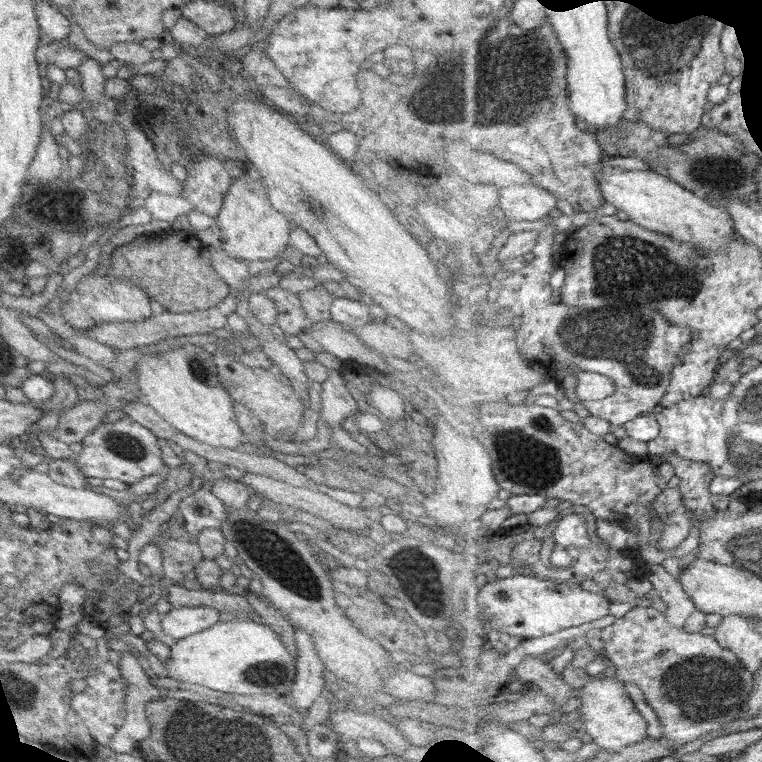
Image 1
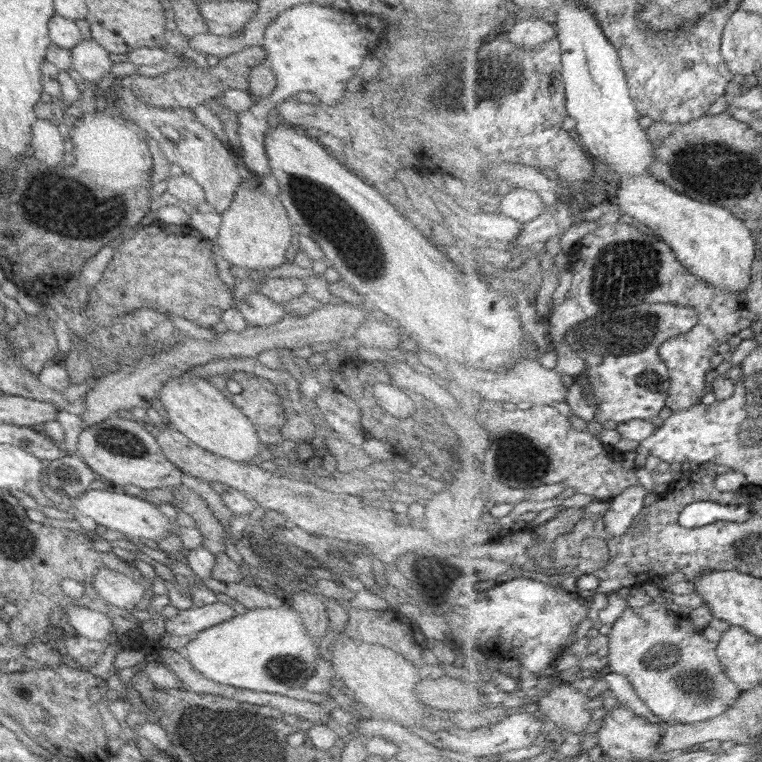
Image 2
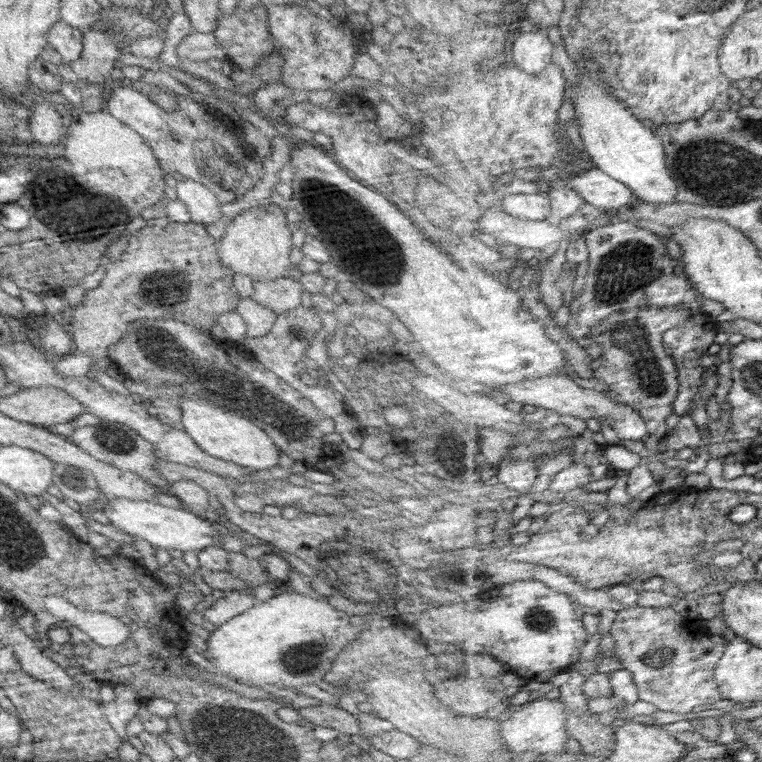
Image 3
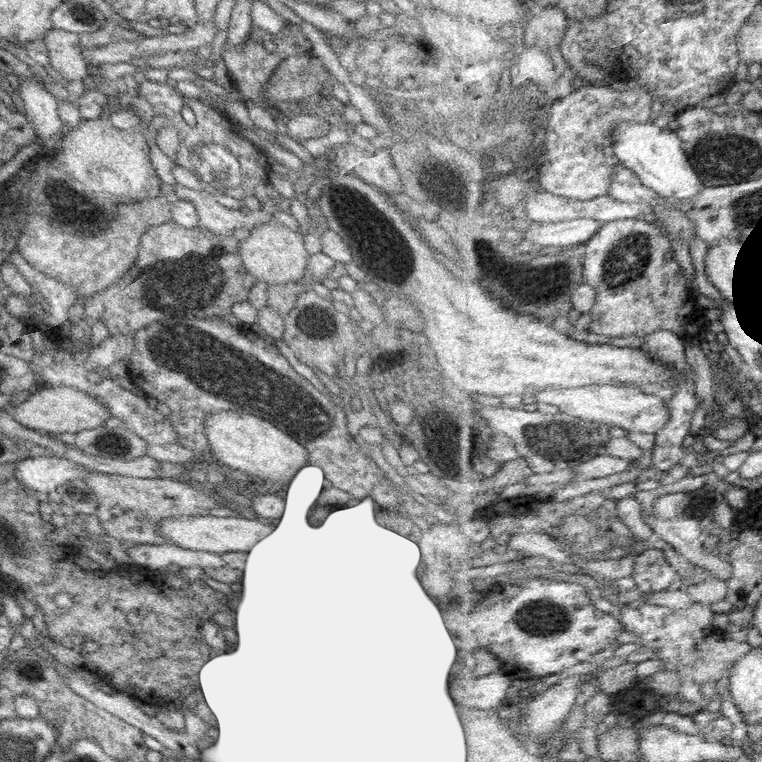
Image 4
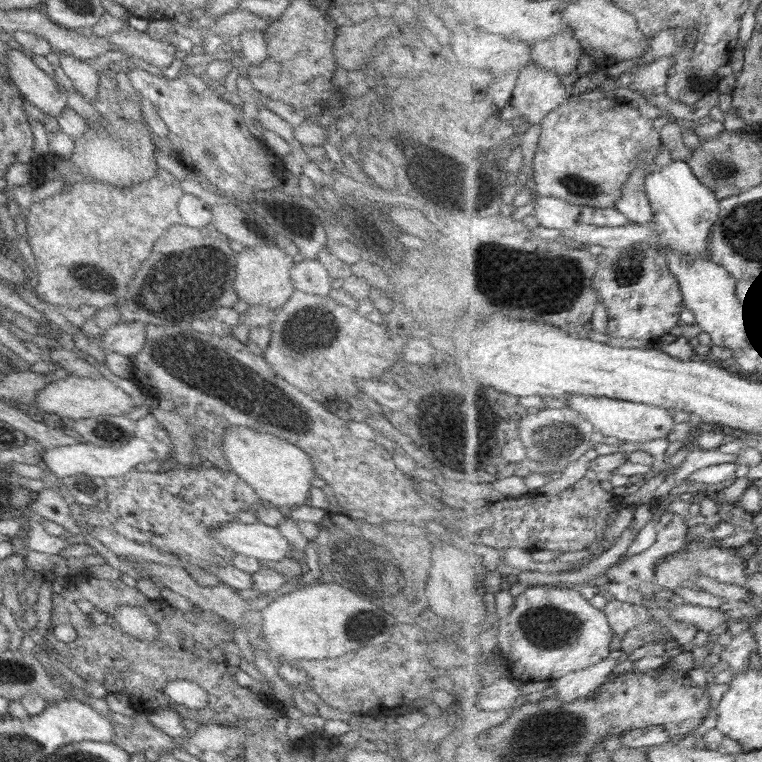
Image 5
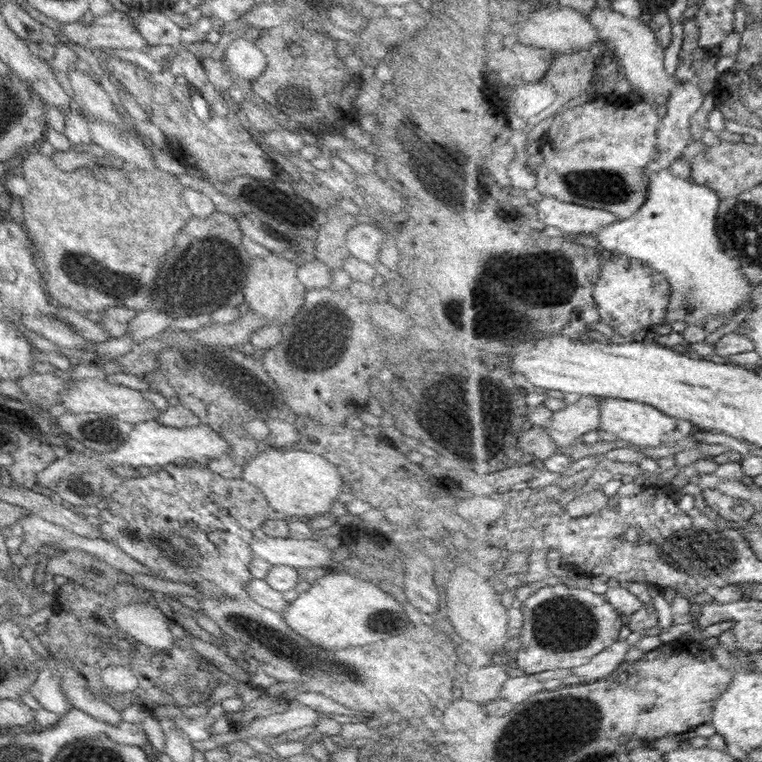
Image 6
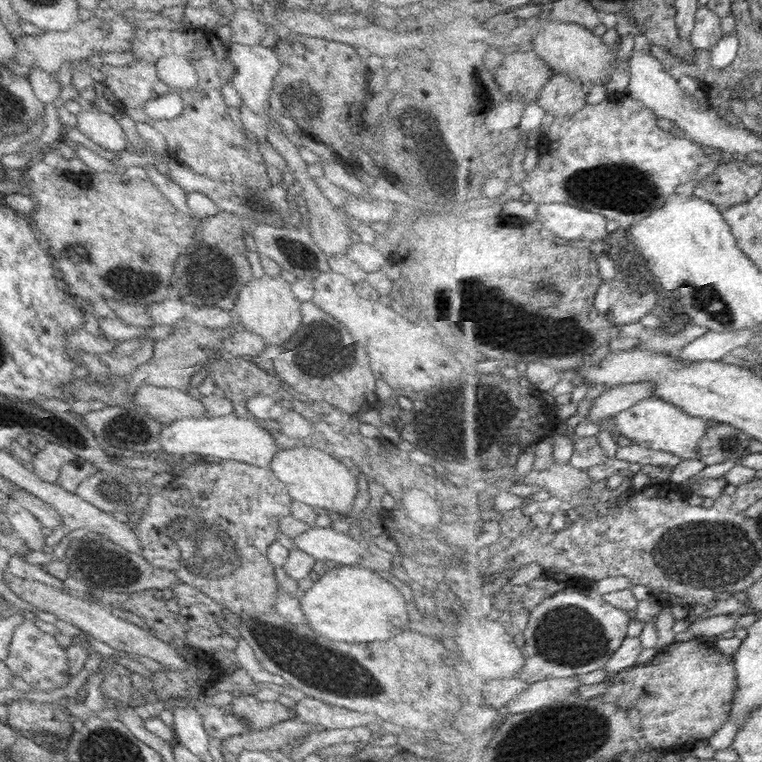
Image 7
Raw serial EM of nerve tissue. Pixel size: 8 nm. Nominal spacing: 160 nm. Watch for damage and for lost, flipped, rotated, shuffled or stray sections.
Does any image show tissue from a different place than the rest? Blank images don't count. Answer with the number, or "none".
none

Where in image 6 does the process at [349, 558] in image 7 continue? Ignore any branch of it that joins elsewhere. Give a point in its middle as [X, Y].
[284, 552]

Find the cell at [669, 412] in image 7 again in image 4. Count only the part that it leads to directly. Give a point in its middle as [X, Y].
[636, 411]

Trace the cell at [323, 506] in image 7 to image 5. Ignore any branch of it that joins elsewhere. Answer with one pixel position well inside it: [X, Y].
[281, 474]

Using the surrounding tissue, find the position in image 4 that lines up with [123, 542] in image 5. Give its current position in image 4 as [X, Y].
[125, 547]

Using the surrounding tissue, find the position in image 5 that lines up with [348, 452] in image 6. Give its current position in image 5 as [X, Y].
[343, 451]

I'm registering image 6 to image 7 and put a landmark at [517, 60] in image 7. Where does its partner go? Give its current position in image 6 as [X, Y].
[528, 60]

